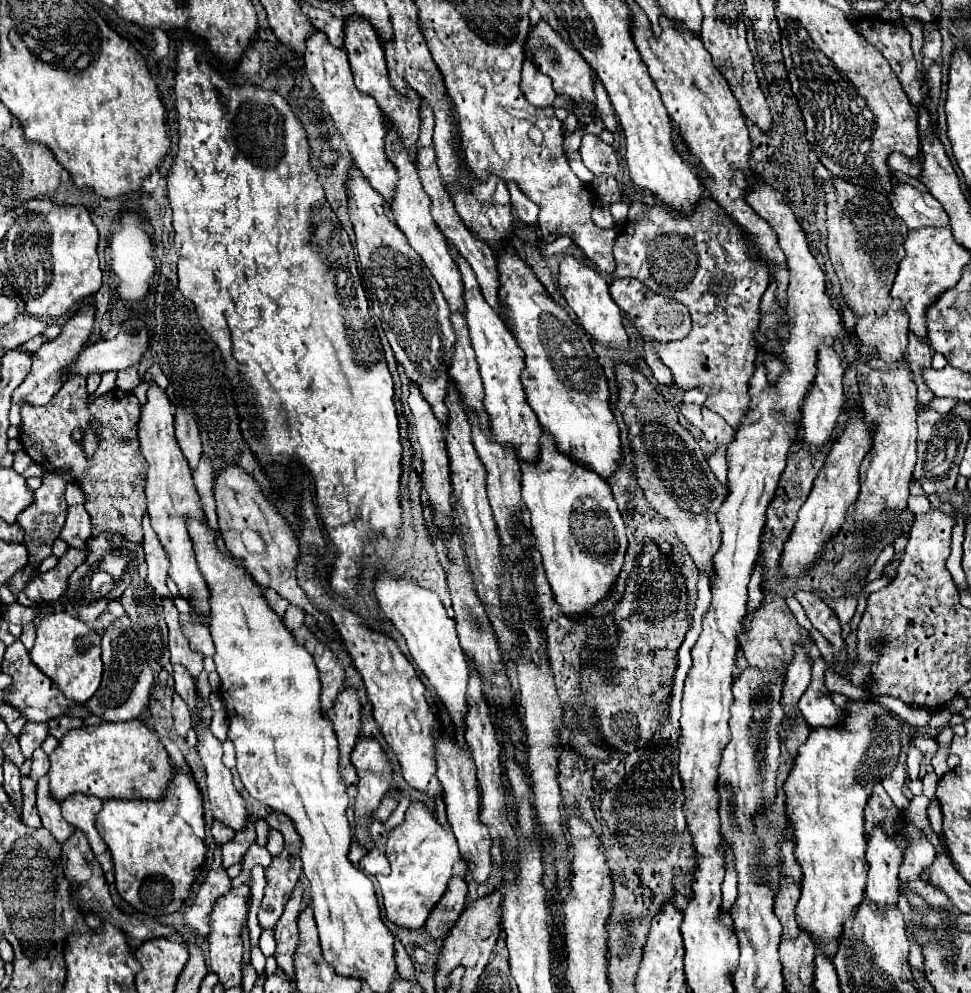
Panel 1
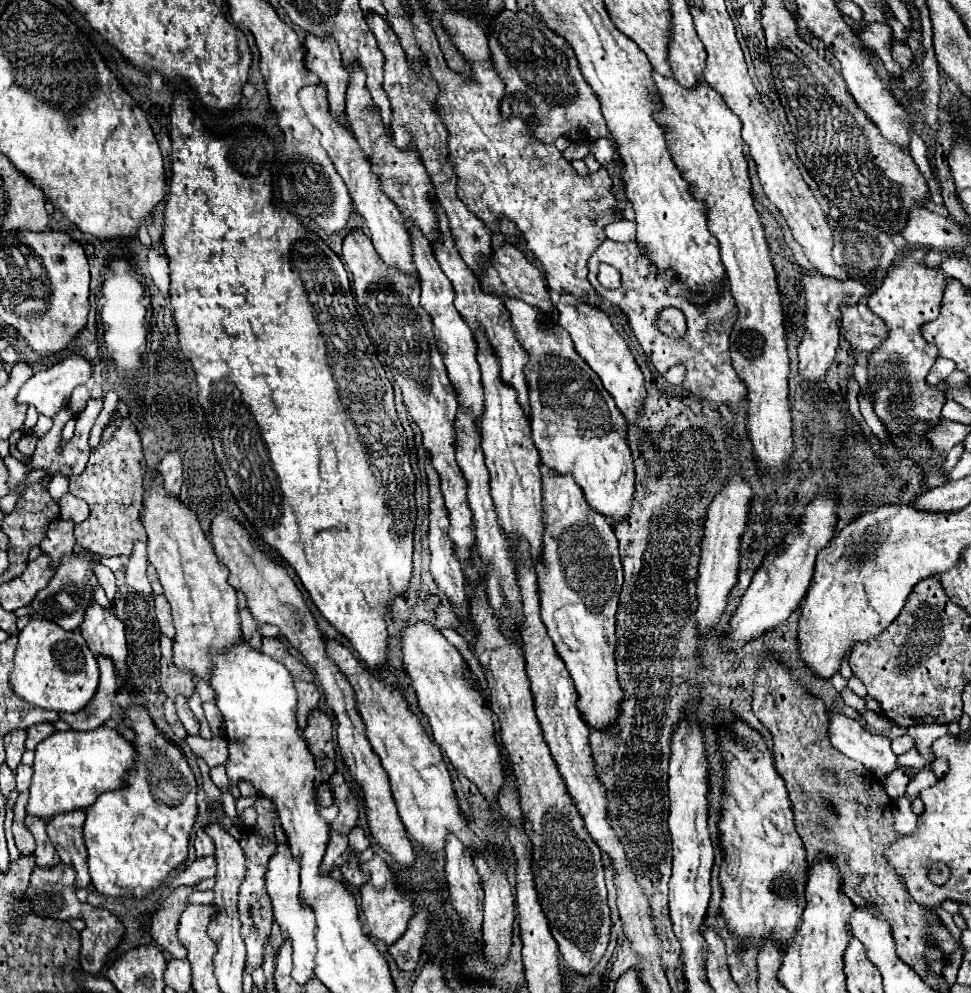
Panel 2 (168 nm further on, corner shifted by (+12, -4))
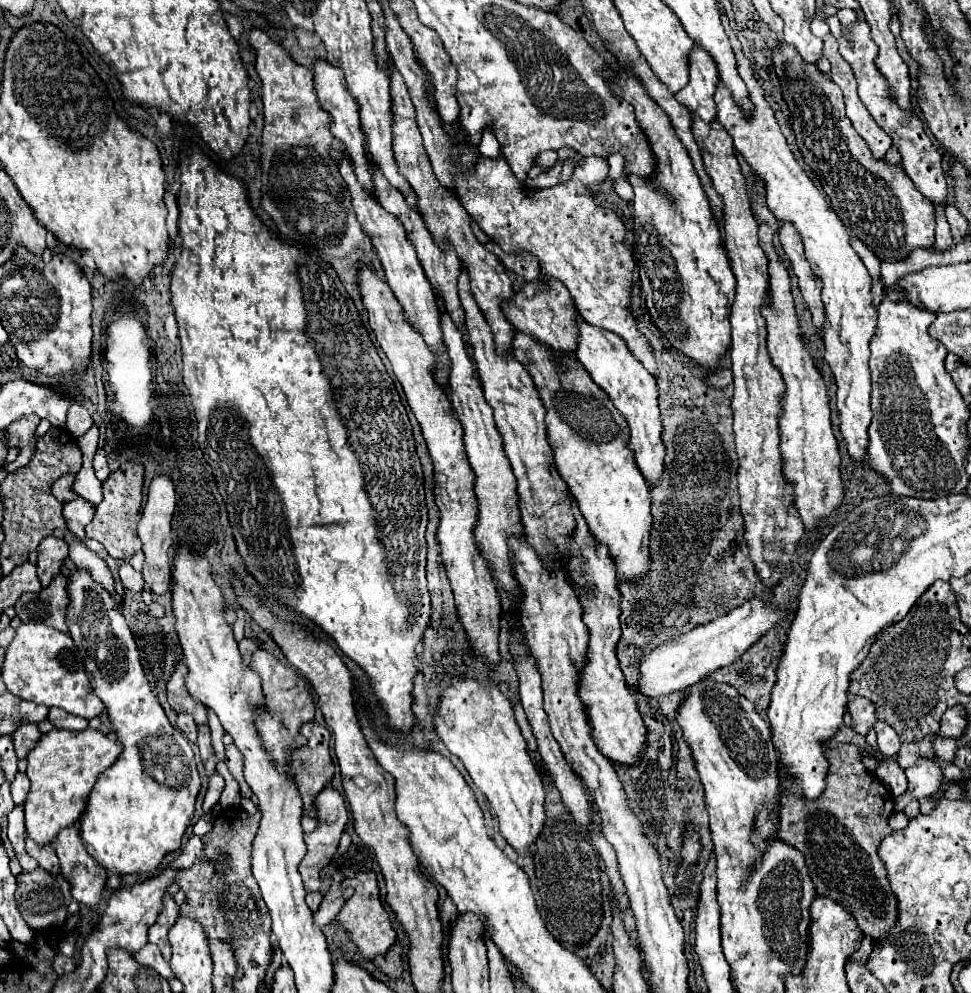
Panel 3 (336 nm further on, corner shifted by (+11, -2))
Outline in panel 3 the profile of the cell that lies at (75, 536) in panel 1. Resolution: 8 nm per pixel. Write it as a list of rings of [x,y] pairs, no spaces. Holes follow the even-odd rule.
[[[49,536],[39,544],[37,554],[39,554],[37,556],[37,576],[39,576],[41,586],[45,588],[51,582],[51,578],[61,572],[63,558],[69,554],[69,546],[65,540]]]

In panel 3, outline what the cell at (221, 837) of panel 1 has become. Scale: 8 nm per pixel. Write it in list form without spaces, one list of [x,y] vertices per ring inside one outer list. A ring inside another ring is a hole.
[[[191,836],[191,838],[187,840],[187,846],[185,846],[185,848],[181,850],[181,854],[169,864],[169,868],[173,868],[173,870],[189,868],[189,866],[195,862],[195,858],[201,854],[201,850],[203,850],[201,838],[199,838],[199,836]]]

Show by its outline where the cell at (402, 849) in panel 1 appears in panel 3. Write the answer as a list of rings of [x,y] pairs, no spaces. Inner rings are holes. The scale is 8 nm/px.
[[[361,872],[351,880],[343,880],[341,888],[353,888],[353,896],[345,902],[343,910],[337,916],[337,926],[343,928],[355,950],[359,952],[361,960],[373,960],[377,956],[383,956],[387,952],[387,948],[395,942],[395,930],[391,926],[391,920],[387,916],[387,910],[383,908],[381,900],[379,900],[379,888],[377,888],[377,878],[375,872]]]

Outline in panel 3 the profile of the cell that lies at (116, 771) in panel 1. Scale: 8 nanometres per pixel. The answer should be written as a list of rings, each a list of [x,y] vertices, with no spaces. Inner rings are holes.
[[[87,728],[81,732],[51,730],[43,734],[37,746],[27,756],[31,792],[25,802],[25,830],[37,844],[51,844],[57,834],[73,826],[85,810],[87,796],[97,782],[97,776],[107,770],[121,754],[121,744],[105,734]]]

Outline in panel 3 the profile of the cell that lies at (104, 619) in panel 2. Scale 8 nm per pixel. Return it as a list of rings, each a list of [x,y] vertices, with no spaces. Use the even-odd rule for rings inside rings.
[[[77,568],[75,572],[69,574],[67,592],[71,598],[67,606],[67,614],[65,614],[69,636],[75,640],[83,656],[93,692],[105,704],[111,726],[117,734],[117,740],[123,746],[123,752],[117,758],[117,762],[109,766],[97,778],[97,784],[89,792],[87,808],[81,816],[81,838],[85,842],[87,852],[97,862],[105,864],[105,868],[111,872],[117,872],[117,874],[153,872],[161,864],[167,852],[173,852],[181,846],[181,838],[195,812],[195,798],[197,798],[201,782],[199,782],[199,772],[193,758],[193,750],[189,742],[185,740],[185,736],[181,736],[181,732],[177,732],[169,724],[163,706],[151,692],[149,680],[139,660],[135,638],[123,614],[119,612],[113,596],[101,584],[97,584],[91,578],[91,574],[83,568]]]

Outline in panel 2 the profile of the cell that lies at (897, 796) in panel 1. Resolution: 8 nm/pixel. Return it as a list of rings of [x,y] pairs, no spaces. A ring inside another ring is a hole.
[[[912,748],[898,757],[897,765],[906,768],[915,767],[921,769],[925,766],[925,760],[918,754],[915,748]]]

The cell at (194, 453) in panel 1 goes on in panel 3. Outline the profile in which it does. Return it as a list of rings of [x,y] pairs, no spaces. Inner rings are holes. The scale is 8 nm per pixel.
[[[157,476],[147,492],[147,504],[143,508],[141,520],[139,520],[139,538],[143,542],[143,554],[145,554],[145,562],[143,562],[143,580],[145,584],[151,588],[151,592],[155,594],[165,594],[169,590],[169,576],[171,576],[171,546],[173,546],[173,536],[171,536],[171,518],[173,518],[173,510],[175,510],[177,498],[175,498],[175,488],[173,482],[167,476]]]

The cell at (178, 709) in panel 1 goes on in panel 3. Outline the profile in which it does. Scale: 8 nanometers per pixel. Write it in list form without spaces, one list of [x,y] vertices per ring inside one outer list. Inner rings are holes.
[[[179,714],[177,716],[177,726],[191,744],[197,740],[197,724],[193,722],[193,718],[189,714]]]

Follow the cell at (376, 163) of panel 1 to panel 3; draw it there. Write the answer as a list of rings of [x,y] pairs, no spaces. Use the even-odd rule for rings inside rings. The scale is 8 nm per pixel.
[[[337,150],[331,152],[331,156],[341,164],[339,166],[339,172],[343,176],[343,180],[347,182],[349,186],[349,192],[351,192],[351,202],[353,202],[353,210],[357,214],[357,220],[361,224],[361,228],[365,230],[365,234],[371,238],[371,244],[373,248],[377,250],[379,254],[379,260],[381,260],[381,266],[385,270],[385,276],[387,276],[387,284],[391,286],[395,298],[399,300],[399,304],[403,306],[403,312],[405,312],[405,320],[409,320],[409,324],[423,336],[423,340],[427,342],[429,350],[433,350],[433,354],[437,356],[437,362],[435,362],[435,368],[433,368],[433,378],[435,382],[447,390],[449,388],[449,372],[451,372],[451,360],[447,356],[447,348],[445,348],[445,342],[443,342],[443,332],[441,332],[441,308],[435,300],[435,294],[431,290],[431,284],[429,280],[425,278],[425,272],[417,260],[417,254],[413,252],[413,244],[409,244],[407,236],[405,236],[405,230],[401,228],[401,224],[397,222],[395,216],[391,216],[389,212],[385,212],[379,202],[375,202],[367,192],[365,188],[357,182],[355,178],[355,172],[349,164],[349,160],[339,154]]]

